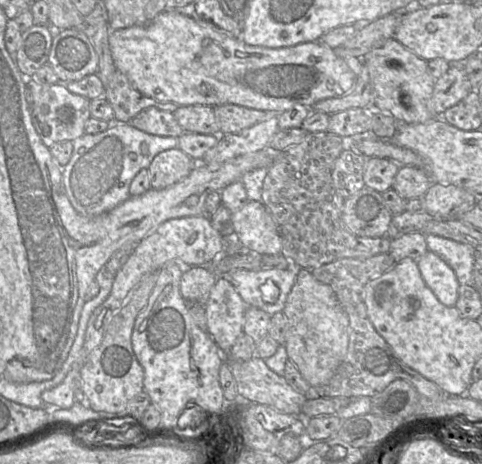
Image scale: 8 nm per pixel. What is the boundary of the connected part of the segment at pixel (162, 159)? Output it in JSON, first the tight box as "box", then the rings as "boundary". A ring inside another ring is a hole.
{"box":[148,147,195,190],"boundary":[[[178,147],[158,153],[148,169],[150,187],[161,190],[189,175],[195,161]]]}

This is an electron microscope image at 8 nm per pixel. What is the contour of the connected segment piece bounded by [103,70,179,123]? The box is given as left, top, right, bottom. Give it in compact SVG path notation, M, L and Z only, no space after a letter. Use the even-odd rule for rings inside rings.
M116 70L110 77L103 95L111 104L114 111L114 122L127 123L139 112L148 107L174 112L179 105L174 102L159 102L144 96L133 87L125 74Z

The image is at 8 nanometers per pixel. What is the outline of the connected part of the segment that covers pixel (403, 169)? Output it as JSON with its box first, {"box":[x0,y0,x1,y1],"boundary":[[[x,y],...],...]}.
{"box":[392,166,433,200],"boundary":[[[401,166],[394,178],[392,189],[405,200],[421,198],[433,184],[428,173],[415,166]]]}

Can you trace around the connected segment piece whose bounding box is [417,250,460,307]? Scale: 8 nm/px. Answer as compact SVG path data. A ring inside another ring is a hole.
M427 251L418 261L426 285L448 307L456 305L460 284L453 269L436 253Z

